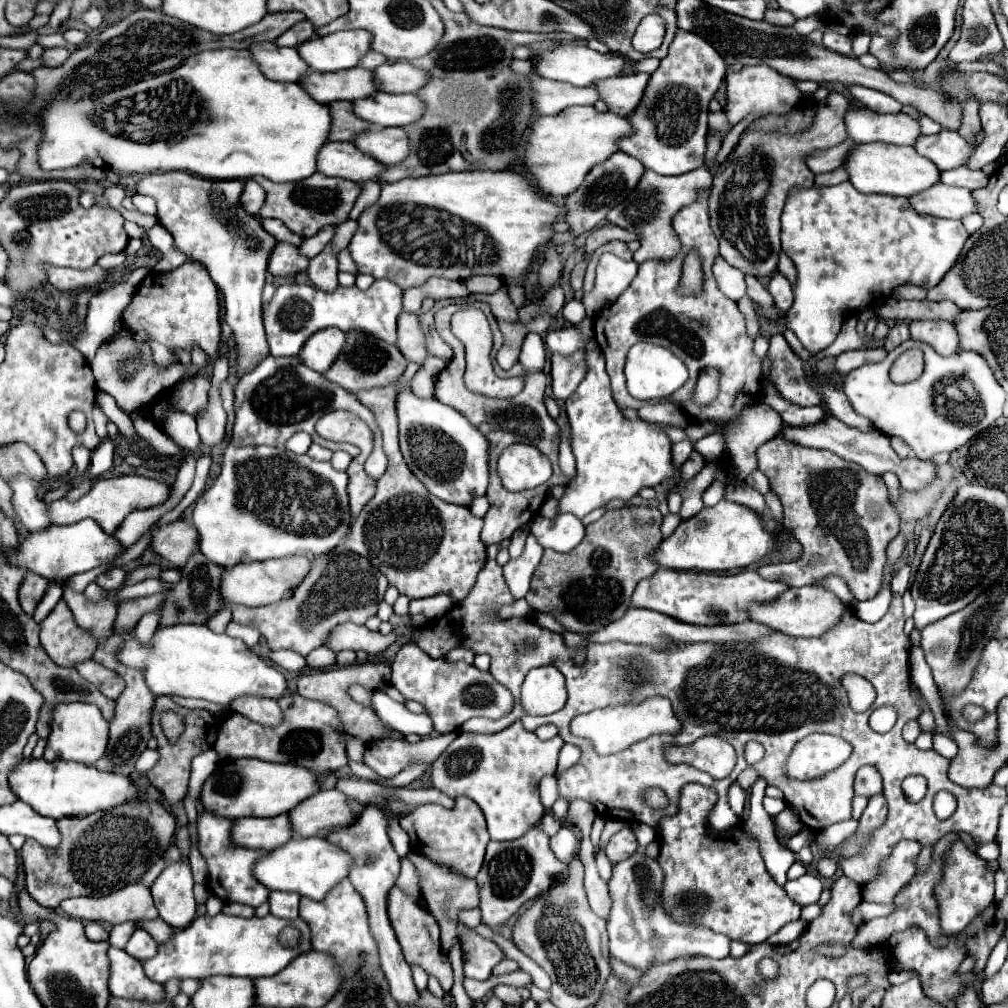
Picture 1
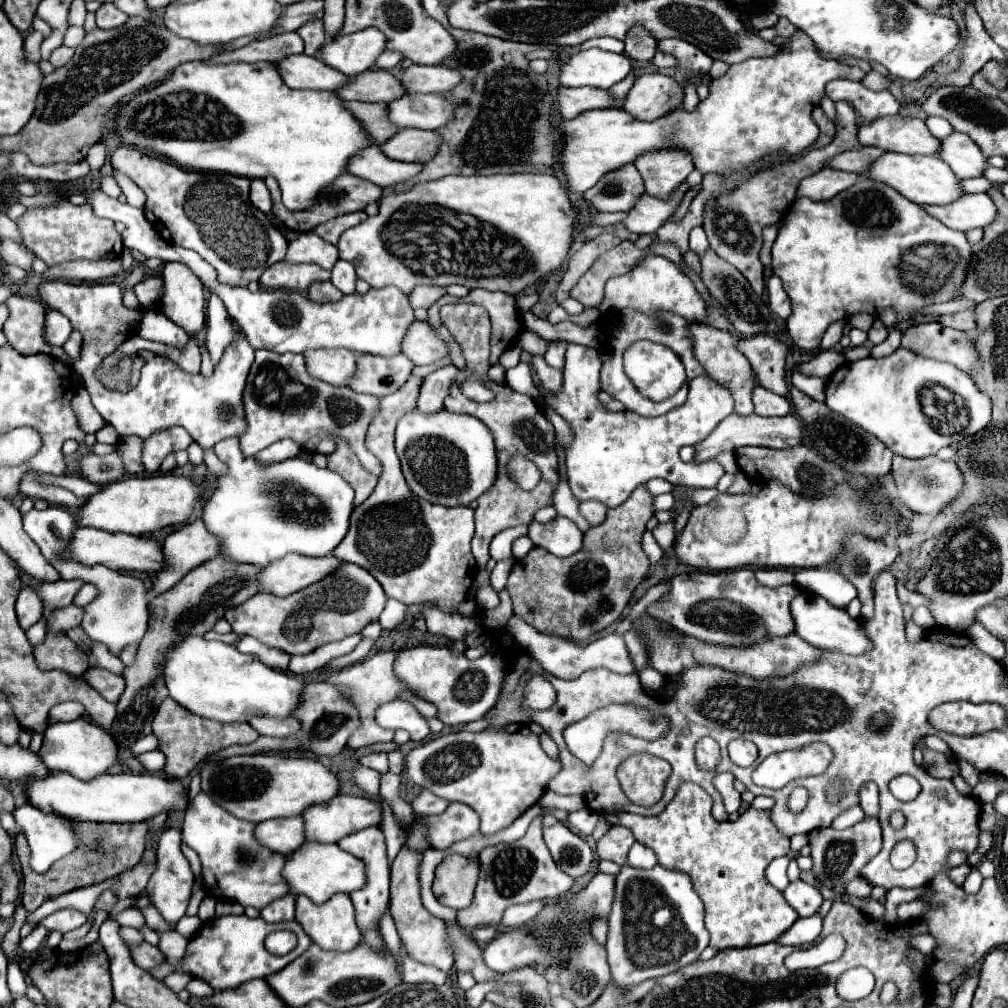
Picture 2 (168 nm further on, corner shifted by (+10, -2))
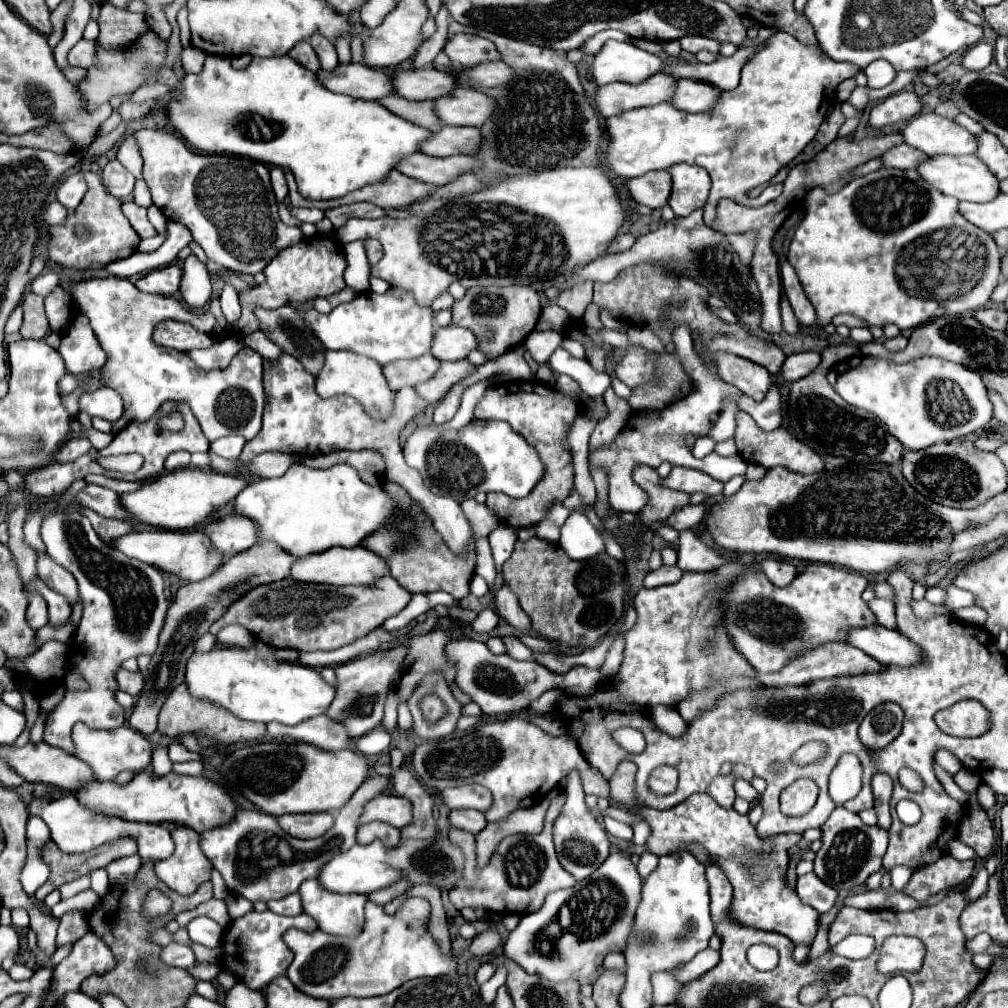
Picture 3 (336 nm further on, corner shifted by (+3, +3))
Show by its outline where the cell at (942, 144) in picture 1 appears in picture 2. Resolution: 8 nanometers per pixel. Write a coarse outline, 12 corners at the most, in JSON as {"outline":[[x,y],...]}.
{"outline":[[953,132],[935,156],[959,178],[981,176],[987,158],[969,136]]}

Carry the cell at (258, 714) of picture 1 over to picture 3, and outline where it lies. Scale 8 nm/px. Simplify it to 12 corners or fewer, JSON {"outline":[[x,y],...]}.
{"outline":[[328,715],[298,727],[270,723],[272,737],[290,735],[326,751],[352,747],[346,727]]}

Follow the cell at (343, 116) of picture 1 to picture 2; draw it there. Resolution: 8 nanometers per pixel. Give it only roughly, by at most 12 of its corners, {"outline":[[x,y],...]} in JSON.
{"outline":[[347,102],[373,146],[399,130],[385,118],[385,104]]}

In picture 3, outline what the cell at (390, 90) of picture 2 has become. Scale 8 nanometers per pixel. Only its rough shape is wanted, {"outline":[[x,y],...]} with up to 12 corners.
{"outline":[[434,67],[394,73],[406,99],[440,99],[458,87],[452,71]]}

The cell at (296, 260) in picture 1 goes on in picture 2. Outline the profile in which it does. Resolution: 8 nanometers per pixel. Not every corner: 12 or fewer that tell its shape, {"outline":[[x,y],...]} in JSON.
{"outline":[[315,232],[289,242],[285,262],[331,270],[337,248]]}

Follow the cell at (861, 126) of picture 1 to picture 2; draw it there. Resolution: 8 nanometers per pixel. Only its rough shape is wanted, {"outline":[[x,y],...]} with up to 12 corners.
{"outline":[[883,116],[857,130],[859,142],[901,154],[935,154],[919,118]]}

